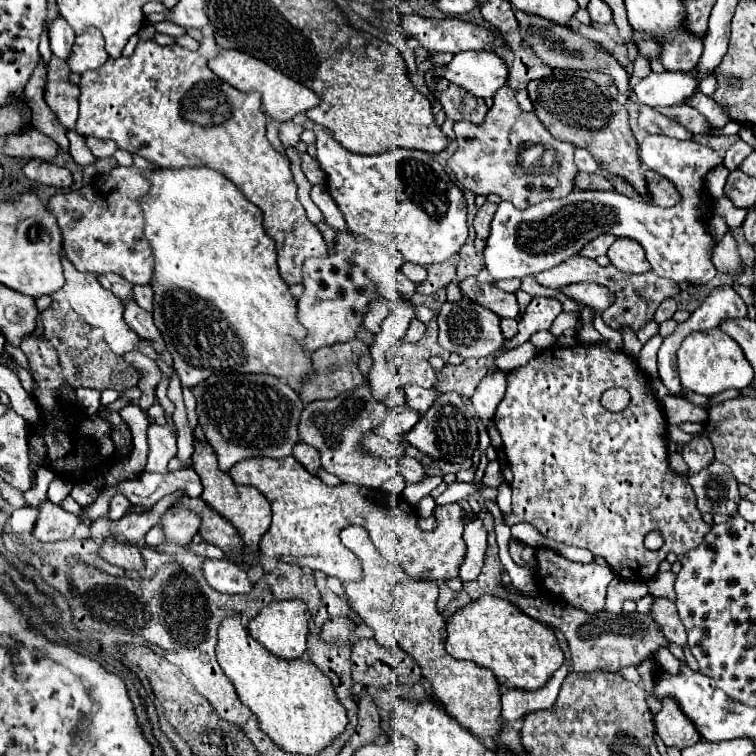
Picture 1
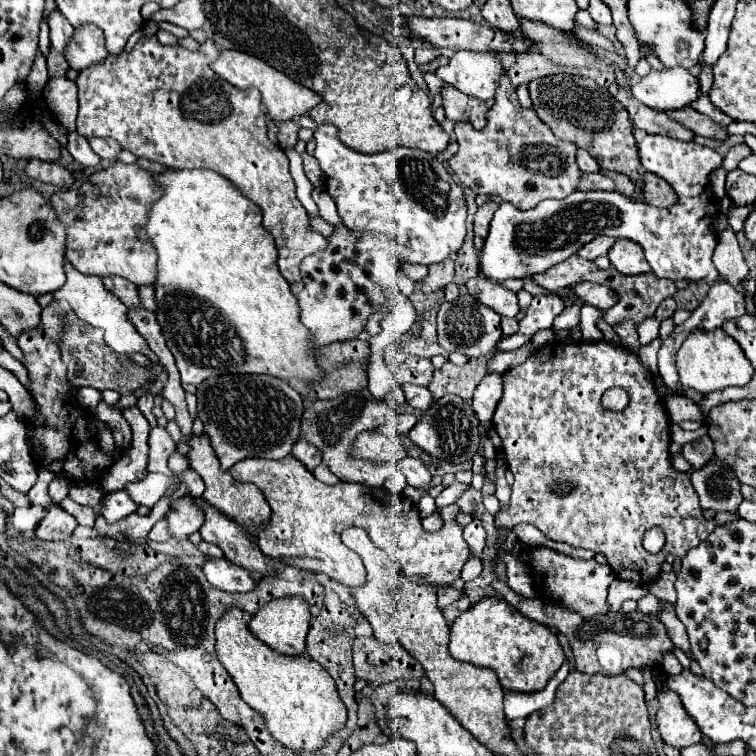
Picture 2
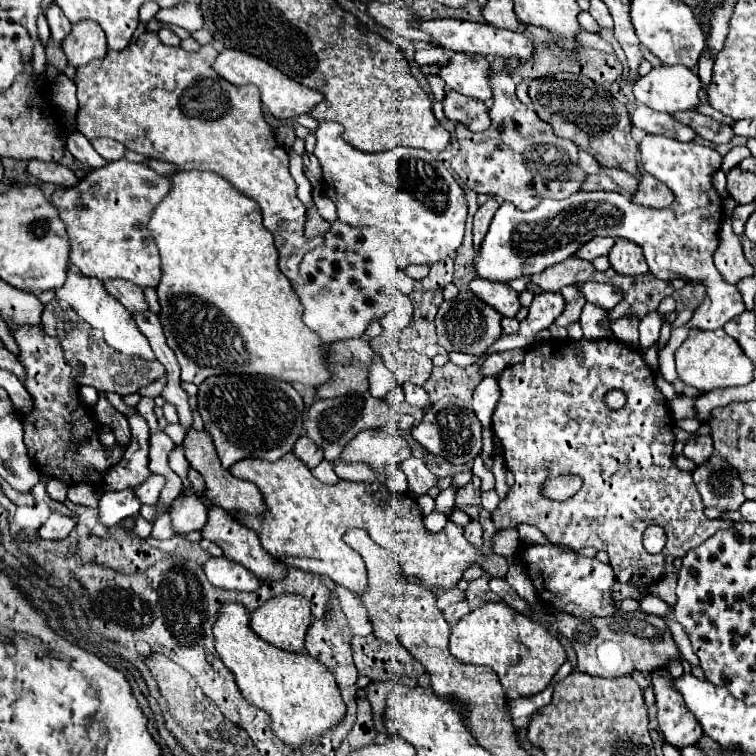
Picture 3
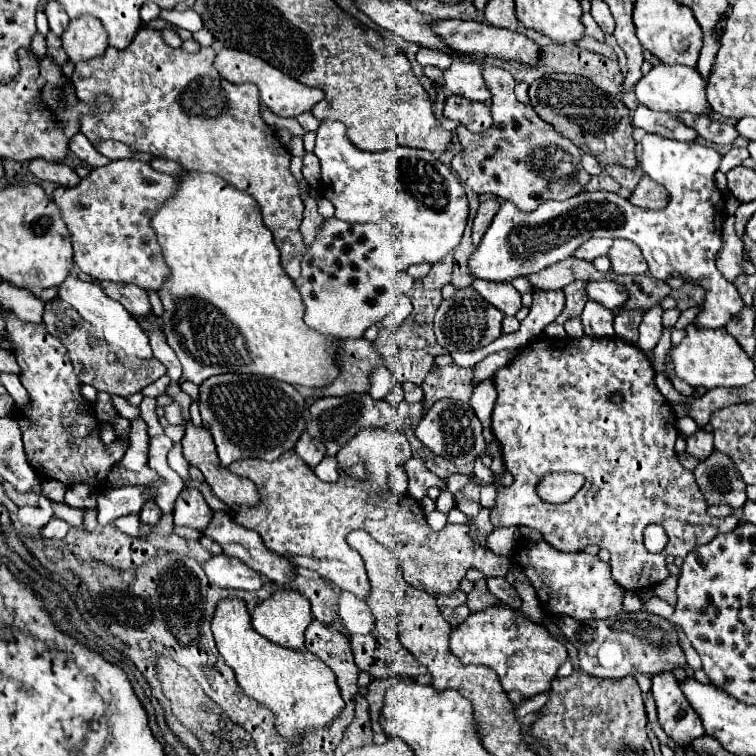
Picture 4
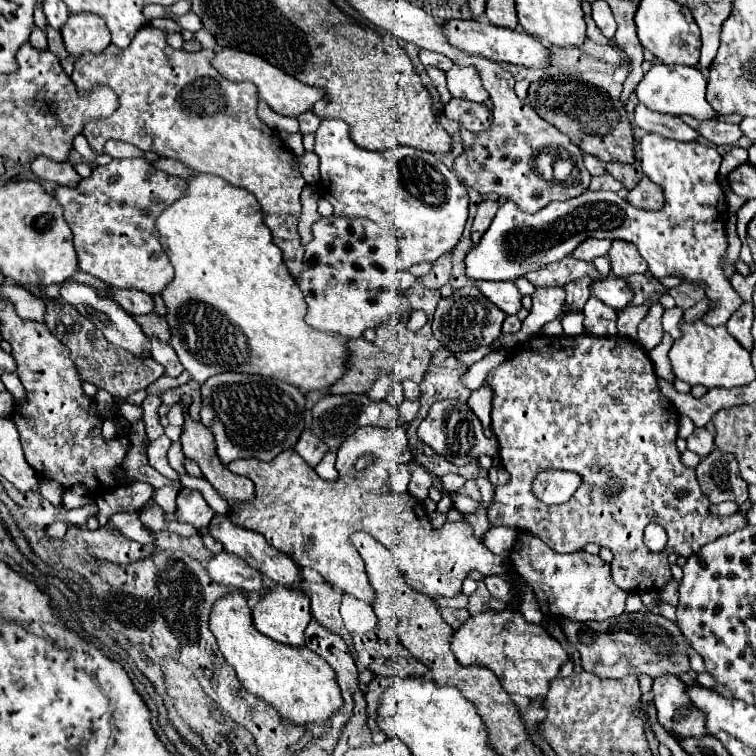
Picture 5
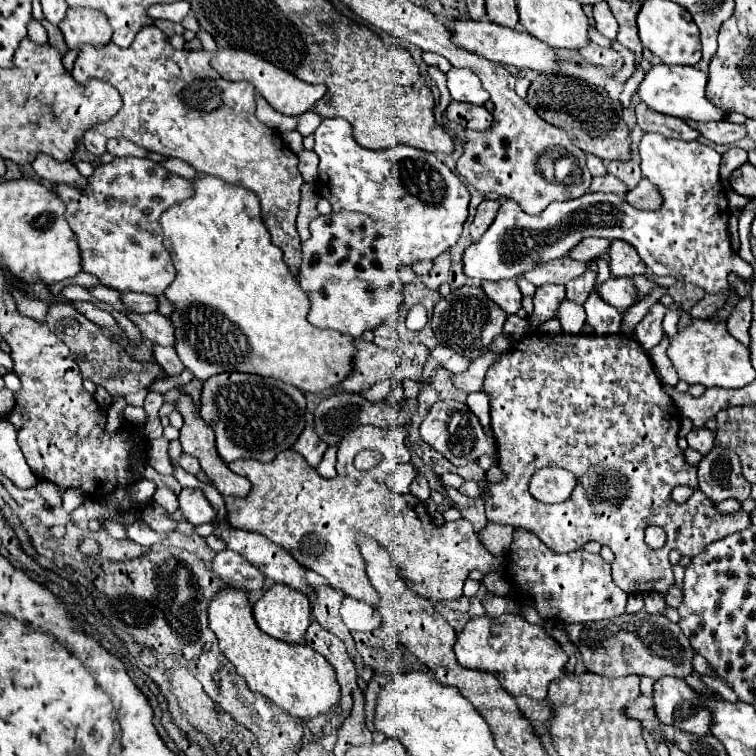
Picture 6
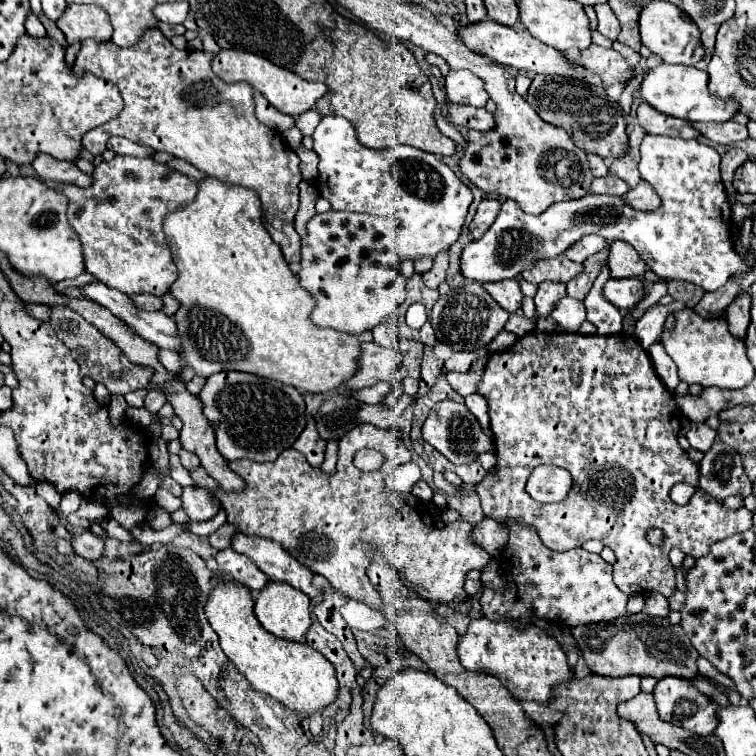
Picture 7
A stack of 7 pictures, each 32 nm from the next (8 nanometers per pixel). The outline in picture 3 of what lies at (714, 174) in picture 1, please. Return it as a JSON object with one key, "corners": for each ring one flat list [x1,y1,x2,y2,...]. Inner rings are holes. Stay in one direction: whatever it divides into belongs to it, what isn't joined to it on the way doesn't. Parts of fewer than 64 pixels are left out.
{"corners":[[721,169,717,170,713,174,712,184,721,198,728,196,728,192,726,191,726,183,726,174]]}

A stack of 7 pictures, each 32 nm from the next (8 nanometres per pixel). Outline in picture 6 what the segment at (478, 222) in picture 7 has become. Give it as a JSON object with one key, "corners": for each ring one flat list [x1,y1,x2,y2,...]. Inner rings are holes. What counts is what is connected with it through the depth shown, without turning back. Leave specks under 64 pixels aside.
{"corners":[[484,200,478,206,476,216,474,216,474,222,470,226,470,234,472,234,472,240,474,242,478,242,482,238,482,234,488,230,488,226,492,224,498,208,500,208,500,202,498,200]]}

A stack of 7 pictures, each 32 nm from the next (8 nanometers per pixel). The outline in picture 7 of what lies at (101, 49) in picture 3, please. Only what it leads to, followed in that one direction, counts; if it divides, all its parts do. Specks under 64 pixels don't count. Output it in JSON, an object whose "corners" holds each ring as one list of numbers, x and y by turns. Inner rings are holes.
{"corners":[[72,4,66,8,64,16,56,24,64,32,68,44,84,42,90,38,96,42,106,42,112,38,108,14,98,6]]}

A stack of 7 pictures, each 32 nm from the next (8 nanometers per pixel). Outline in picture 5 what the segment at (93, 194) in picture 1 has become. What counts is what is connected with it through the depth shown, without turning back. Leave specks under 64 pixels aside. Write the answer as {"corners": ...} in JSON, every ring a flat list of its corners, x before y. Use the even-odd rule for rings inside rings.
{"corners":[[144,158,112,160,106,166,96,166,90,178,82,180,76,188,58,186,54,190,54,196,64,208,64,220,68,222,74,234,74,248,76,248,80,270,100,278,106,284,114,284,116,288,132,286,148,294,160,294,162,288,172,280,174,270,158,242,154,220,170,202,178,200,184,194,184,188,186,188,184,178,160,172]]}

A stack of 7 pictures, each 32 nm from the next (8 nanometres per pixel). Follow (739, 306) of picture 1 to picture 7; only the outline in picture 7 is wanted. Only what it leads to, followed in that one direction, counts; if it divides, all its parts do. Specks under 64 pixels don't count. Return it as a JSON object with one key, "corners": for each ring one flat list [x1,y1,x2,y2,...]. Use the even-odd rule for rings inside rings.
{"corners":[[646,134,640,144,640,174,644,180,648,180,658,196,662,198,662,206,654,212,640,212,632,206,624,204,620,196,604,196,604,194,588,194,580,200,568,200,568,202,556,202,540,216,526,214,514,200,506,200,500,208,498,218,494,224,486,230,486,234,468,244,462,250,462,276,478,282,498,282,506,278,516,278,520,272,532,268,538,260,548,260,564,254,572,244,576,244,586,234,598,234,606,240,624,240,634,246,634,250,640,254,640,258,646,262,646,266,658,274,660,278,672,278,672,280,686,280,696,286,702,286,706,292,714,292,722,288,732,274,746,274,748,264,740,258,740,254,734,250,734,244,730,240,730,202,724,190,724,184,720,180,720,156,712,146,700,144,698,140,682,140,682,138,666,138,656,134]]}

